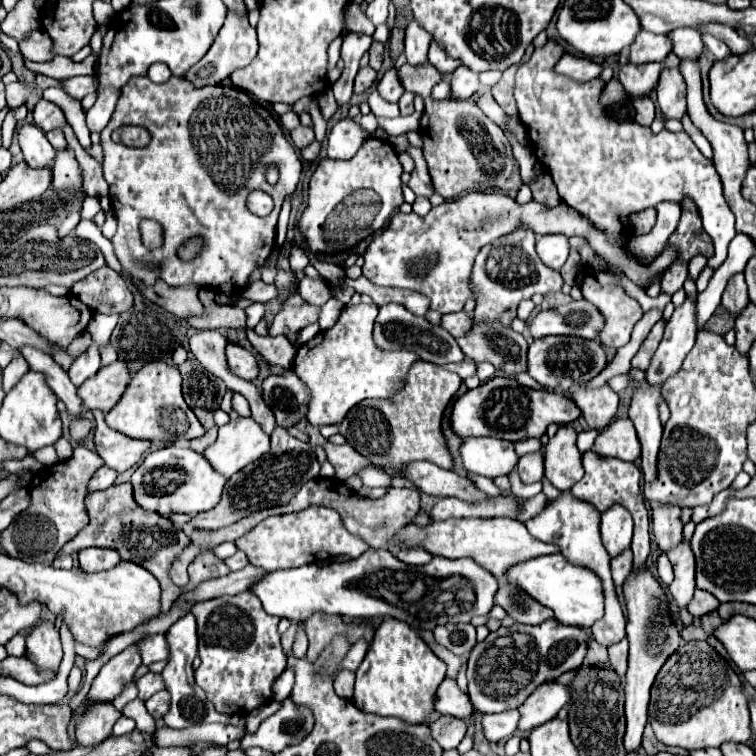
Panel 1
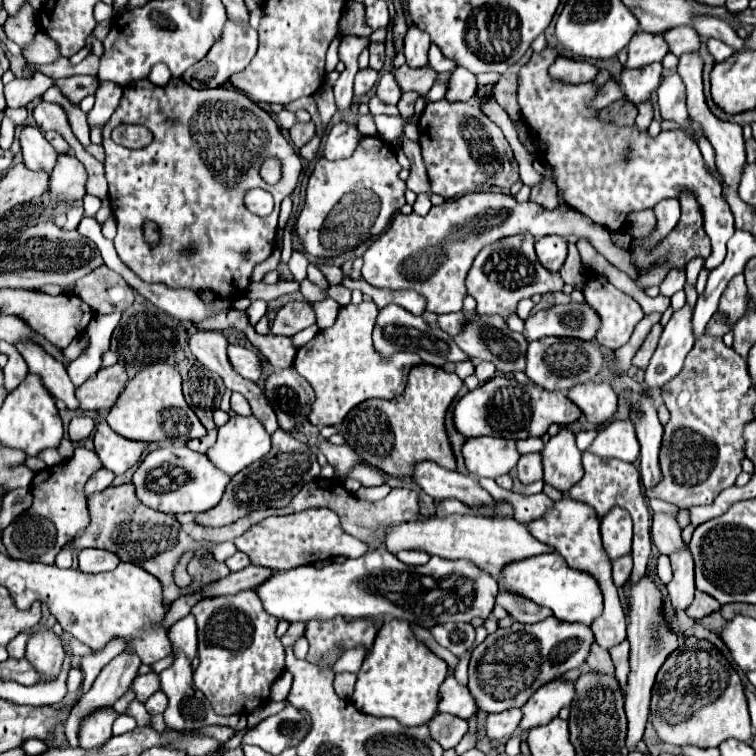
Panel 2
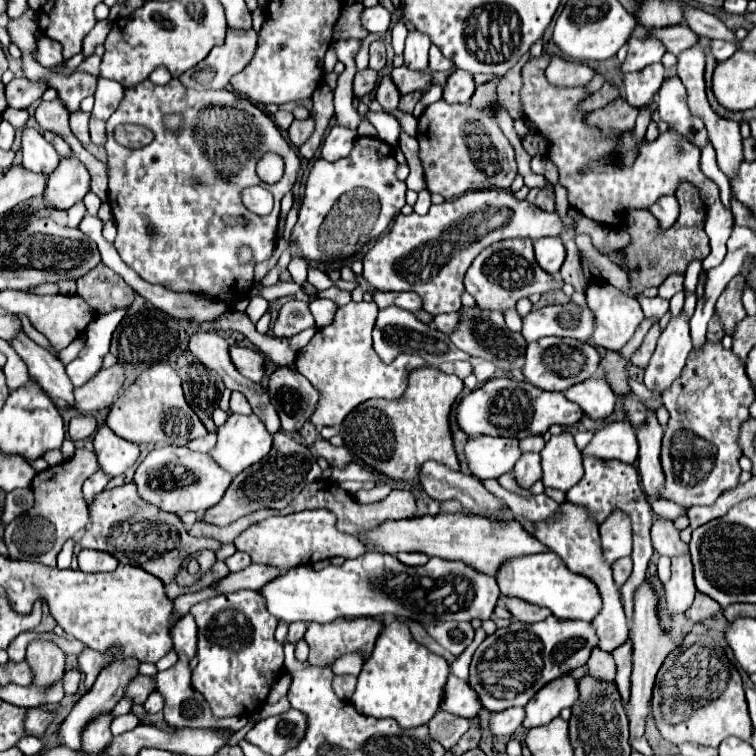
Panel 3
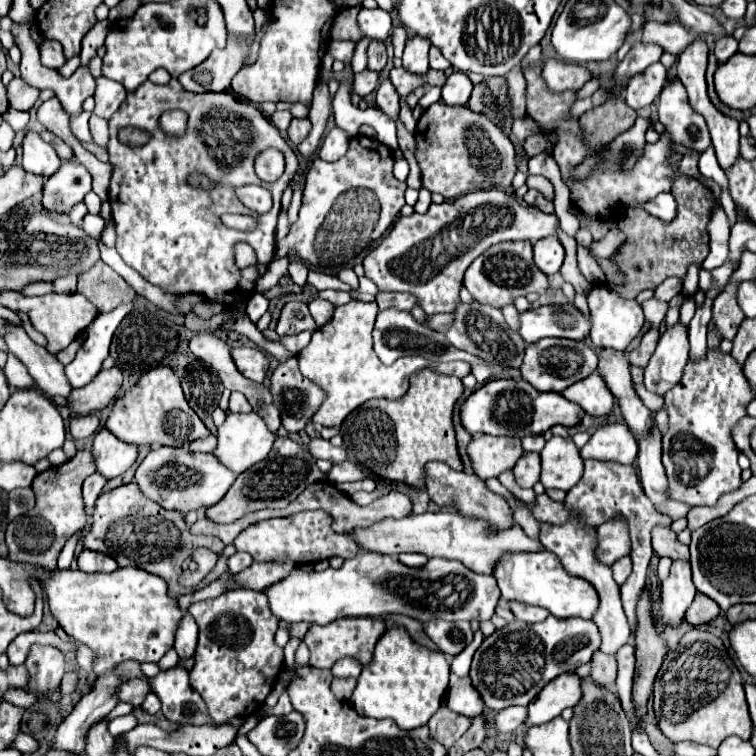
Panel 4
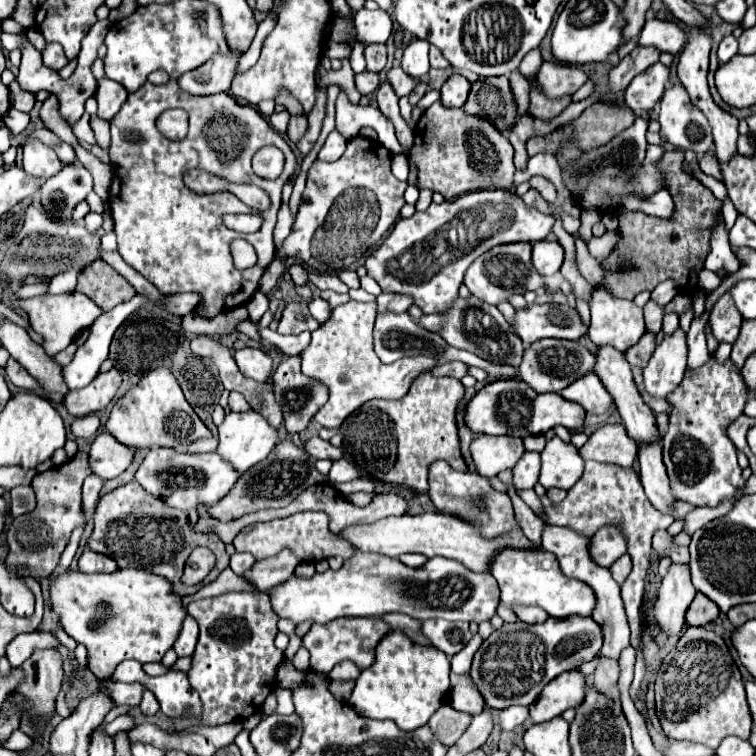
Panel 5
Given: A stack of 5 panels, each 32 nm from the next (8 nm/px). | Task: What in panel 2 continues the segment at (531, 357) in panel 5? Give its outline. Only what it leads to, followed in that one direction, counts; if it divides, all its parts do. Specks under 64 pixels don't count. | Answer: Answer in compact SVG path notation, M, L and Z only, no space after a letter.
M540 338L528 344L526 354L526 376L544 390L560 390L566 392L576 384L592 380L602 368L604 356L600 346L576 338Z

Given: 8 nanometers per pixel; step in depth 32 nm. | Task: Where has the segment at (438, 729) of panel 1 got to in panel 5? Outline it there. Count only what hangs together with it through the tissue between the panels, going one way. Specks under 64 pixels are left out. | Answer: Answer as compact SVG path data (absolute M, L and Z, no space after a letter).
M444 704L444 708L440 708L428 722L428 726L432 728L432 732L436 734L436 738L444 744L444 746L452 746L468 728L472 716L466 712L456 712L452 706Z

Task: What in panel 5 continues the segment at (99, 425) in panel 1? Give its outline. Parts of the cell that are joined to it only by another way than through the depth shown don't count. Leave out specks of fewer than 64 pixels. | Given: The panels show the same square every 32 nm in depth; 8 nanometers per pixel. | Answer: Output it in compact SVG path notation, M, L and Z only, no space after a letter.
M100 432L92 442L88 456L92 474L100 476L102 480L110 480L120 476L128 468L134 452L124 444L120 444L118 440L112 440L108 432Z

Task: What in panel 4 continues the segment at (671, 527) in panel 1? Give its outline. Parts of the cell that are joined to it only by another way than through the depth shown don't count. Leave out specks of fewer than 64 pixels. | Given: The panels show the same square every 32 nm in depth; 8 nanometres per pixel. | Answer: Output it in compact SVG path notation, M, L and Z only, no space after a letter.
M654 528L652 530L652 548L654 552L660 554L668 554L672 560L680 560L680 556L684 556L684 560L688 560L688 546L680 544L676 540L676 534L670 528Z

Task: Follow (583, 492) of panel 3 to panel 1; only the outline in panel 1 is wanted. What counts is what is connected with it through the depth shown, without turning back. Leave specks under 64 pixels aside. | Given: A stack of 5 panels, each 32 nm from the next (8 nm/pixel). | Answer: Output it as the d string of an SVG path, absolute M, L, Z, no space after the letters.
M584 452L582 460L584 460L586 474L580 482L576 482L572 486L572 490L570 490L572 496L594 504L594 508L600 514L606 512L614 504L622 504L632 514L632 518L634 518L634 538L632 538L634 568L636 568L636 572L642 570L646 566L646 558L650 554L650 512L648 512L648 506L646 506L646 500L642 494L642 486L640 486L642 474L640 474L638 466L632 462L618 460L618 458L602 458L594 452Z

